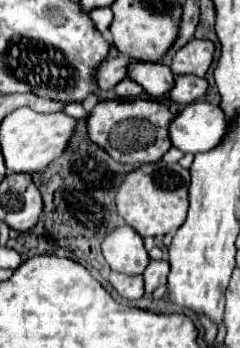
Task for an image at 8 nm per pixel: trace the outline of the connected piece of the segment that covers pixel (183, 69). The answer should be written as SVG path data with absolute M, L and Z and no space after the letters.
M192 38L186 46L182 46L176 52L170 68L174 74L204 76L212 64L212 54L214 54L214 44L210 40Z

